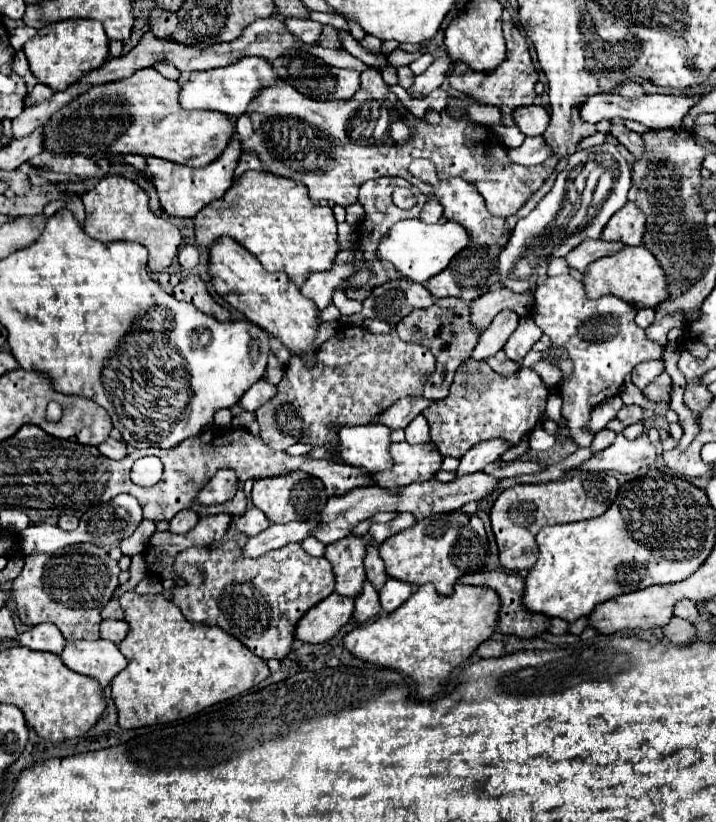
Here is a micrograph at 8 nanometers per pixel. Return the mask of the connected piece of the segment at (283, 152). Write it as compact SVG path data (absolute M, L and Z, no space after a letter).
M281 82L273 88L265 88L265 92L249 104L245 116L237 118L235 128L243 152L257 154L263 170L305 184L311 200L327 200L347 208L357 202L359 188L367 180L379 176L401 176L409 180L427 196L419 214L419 220L425 224L439 222L443 218L443 206L437 202L431 184L421 182L407 172L413 158L429 158L437 168L439 180L459 176L475 184L485 198L487 210L501 218L517 214L517 210L555 172L559 162L557 156L551 156L537 166L507 164L509 148L497 140L491 128L471 122L465 116L453 118L449 108L441 112L441 124L433 126L415 118L399 100L377 100L377 86L371 88L371 82L361 82L359 92L345 102L311 100L293 86Z

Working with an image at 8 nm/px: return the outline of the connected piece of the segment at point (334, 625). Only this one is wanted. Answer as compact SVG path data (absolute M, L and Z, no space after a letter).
M333 592L329 598L321 600L317 608L305 614L305 620L297 624L297 638L303 642L319 644L333 638L341 626L345 626L353 616L353 600Z

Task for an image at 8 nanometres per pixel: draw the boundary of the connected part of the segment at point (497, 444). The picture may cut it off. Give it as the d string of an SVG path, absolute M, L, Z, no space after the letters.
M489 440L485 444L475 444L459 462L459 468L455 470L455 476L467 476L473 472L483 470L487 464L491 464L493 460L497 460L505 450L509 448L509 444L505 444L505 440Z

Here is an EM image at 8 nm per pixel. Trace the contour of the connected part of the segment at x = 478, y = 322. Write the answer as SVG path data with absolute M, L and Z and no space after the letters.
M497 288L471 302L471 316L475 328L485 330L499 312L510 309L519 316L527 316L531 312L531 306L533 306L531 292L517 294L509 288Z

